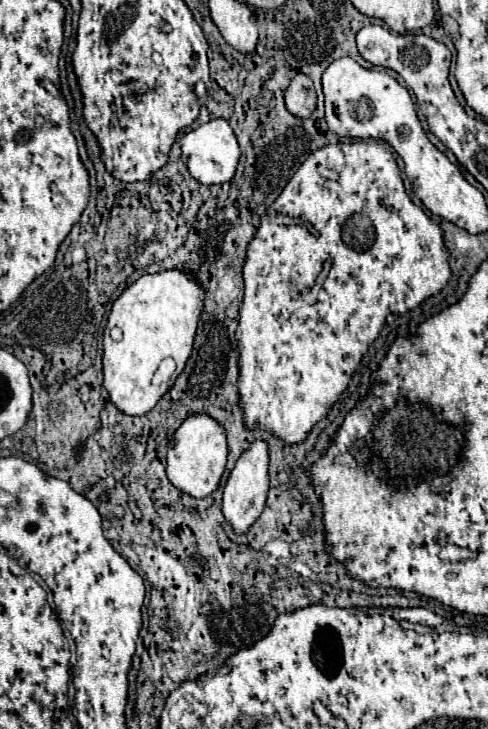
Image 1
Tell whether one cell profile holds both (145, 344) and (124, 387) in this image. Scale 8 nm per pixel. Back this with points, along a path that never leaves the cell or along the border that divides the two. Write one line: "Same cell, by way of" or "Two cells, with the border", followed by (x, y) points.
Same cell, by way of (127, 352)

